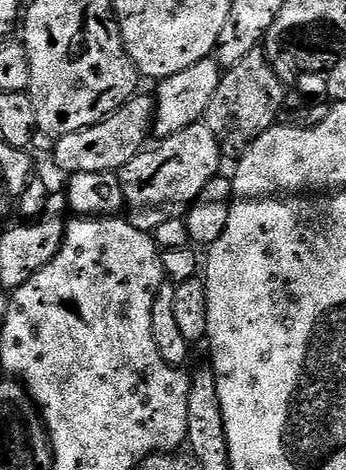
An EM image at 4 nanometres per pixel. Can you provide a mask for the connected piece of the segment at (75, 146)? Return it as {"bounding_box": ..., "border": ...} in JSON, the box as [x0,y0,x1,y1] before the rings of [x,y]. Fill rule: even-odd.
{"bounding_box":[51,93,155,176],"border":[[[138,93],[133,95],[115,113],[87,129],[75,133],[56,136],[51,161],[66,176],[75,173],[111,173],[120,172],[131,157],[146,150],[151,139],[153,120],[155,118],[155,99],[152,94]]]}

